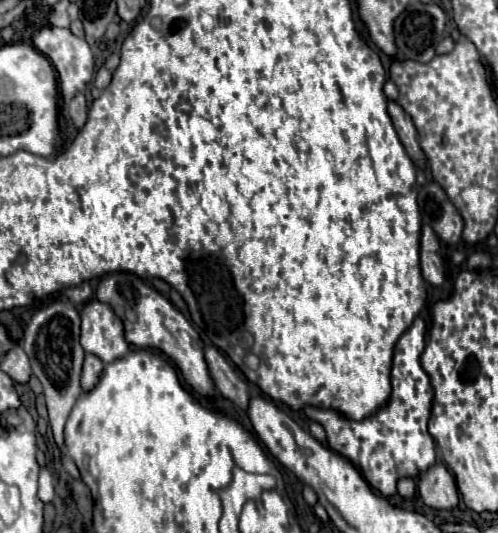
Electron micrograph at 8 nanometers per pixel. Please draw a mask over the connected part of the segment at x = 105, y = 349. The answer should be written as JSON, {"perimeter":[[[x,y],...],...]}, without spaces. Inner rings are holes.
{"perimeter":[[[96,299],[88,301],[80,313],[80,343],[86,353],[100,357],[104,363],[112,363],[128,353],[122,321],[114,311]]]}

